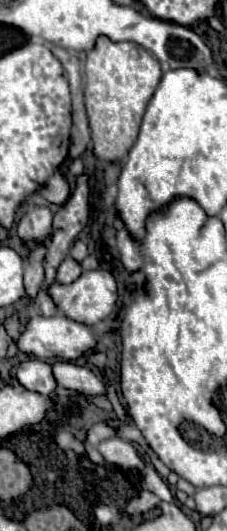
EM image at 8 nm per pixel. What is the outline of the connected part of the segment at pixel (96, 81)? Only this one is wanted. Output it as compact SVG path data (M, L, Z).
M98 36L94 48L88 50L84 78L84 104L92 130L94 154L96 158L120 162L136 142L146 104L160 84L160 62L136 42L112 42L108 36Z

